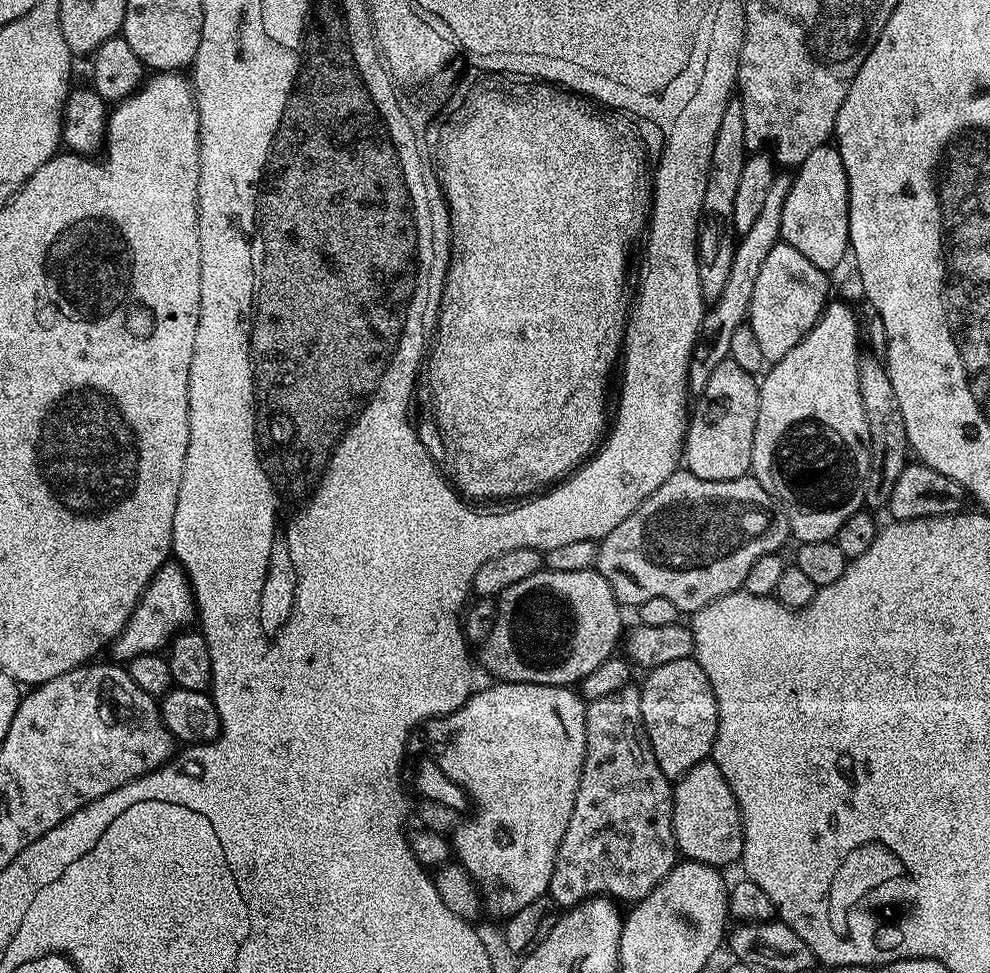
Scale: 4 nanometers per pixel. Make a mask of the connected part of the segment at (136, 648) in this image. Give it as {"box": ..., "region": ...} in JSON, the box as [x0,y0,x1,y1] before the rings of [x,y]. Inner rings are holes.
{"box":[110,562,194,662],"region":[[[175,562],[163,564],[158,570],[158,574],[148,583],[148,589],[144,591],[139,603],[136,604],[134,614],[128,619],[124,632],[111,645],[110,652],[117,656],[113,656],[117,661],[127,662],[146,652],[163,649],[174,630],[187,625],[184,623],[191,616],[193,619],[194,597],[192,585],[189,584],[184,569]]]}

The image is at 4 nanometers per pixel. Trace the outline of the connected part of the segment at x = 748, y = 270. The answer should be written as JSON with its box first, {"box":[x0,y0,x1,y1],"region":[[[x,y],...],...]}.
{"box":[688,176,792,394],"region":[[[792,176],[773,179],[770,190],[766,194],[766,202],[758,213],[758,218],[750,230],[744,232],[736,245],[734,262],[730,266],[730,278],[726,278],[726,286],[722,294],[711,301],[710,307],[705,311],[704,320],[700,324],[700,334],[692,348],[692,357],[688,367],[688,391],[699,394],[704,391],[706,382],[710,382],[710,374],[718,367],[718,362],[729,359],[730,342],[734,339],[734,332],[745,327],[748,318],[748,307],[754,298],[754,282],[758,282],[758,270],[762,270],[762,262],[766,262],[766,254],[780,240],[780,227],[782,226],[782,206],[786,202],[786,194],[792,185]]]}

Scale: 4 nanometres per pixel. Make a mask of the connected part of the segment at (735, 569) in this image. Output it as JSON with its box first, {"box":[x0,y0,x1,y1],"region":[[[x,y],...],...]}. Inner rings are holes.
{"box":[594,470,790,614],"region":[[[673,470],[666,482],[640,503],[634,514],[618,522],[618,526],[602,538],[594,568],[610,582],[621,605],[635,606],[649,598],[666,598],[674,602],[682,614],[691,614],[732,592],[741,591],[752,567],[764,556],[777,555],[787,540],[790,540],[788,519],[778,514],[776,501],[755,476],[707,480],[687,470]],[[747,524],[760,533],[739,544],[735,540],[736,531]]]}

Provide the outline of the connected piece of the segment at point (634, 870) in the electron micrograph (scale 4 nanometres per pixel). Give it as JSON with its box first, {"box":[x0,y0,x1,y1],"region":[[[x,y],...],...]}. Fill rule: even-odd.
{"box":[547,686,678,910],"region":[[[629,686],[613,696],[591,701],[584,709],[584,717],[588,737],[582,778],[576,791],[574,814],[570,814],[570,826],[558,846],[558,858],[547,891],[553,905],[560,910],[571,910],[593,898],[639,902],[659,887],[678,863],[672,829],[673,785],[654,758],[642,722],[639,691]]]}

